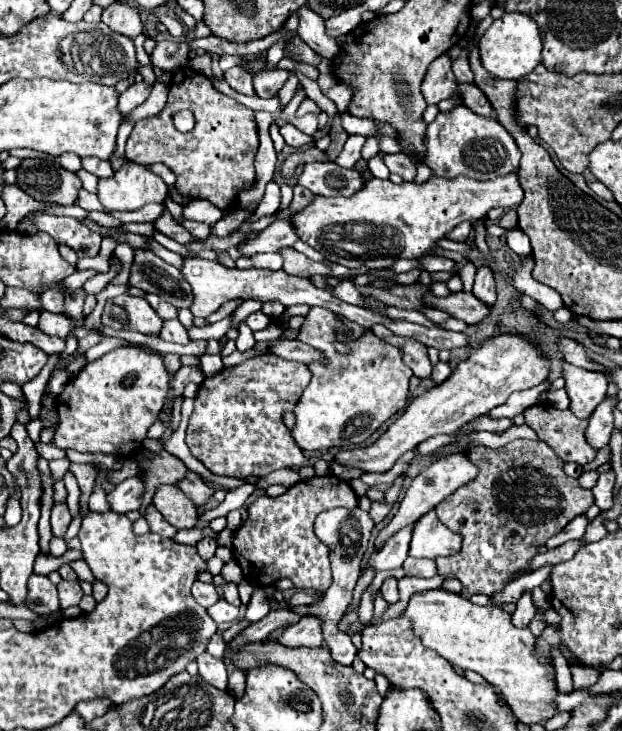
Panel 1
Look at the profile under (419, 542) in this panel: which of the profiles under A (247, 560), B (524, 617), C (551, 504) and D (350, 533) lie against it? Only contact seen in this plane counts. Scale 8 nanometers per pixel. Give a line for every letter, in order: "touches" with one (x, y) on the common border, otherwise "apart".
A: apart
B: apart
C: touches (449, 529)
D: apart

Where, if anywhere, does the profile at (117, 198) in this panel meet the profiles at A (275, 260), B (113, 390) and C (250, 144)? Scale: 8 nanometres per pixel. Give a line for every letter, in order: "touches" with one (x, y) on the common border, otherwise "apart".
A: apart
B: apart
C: touches (135, 162)

